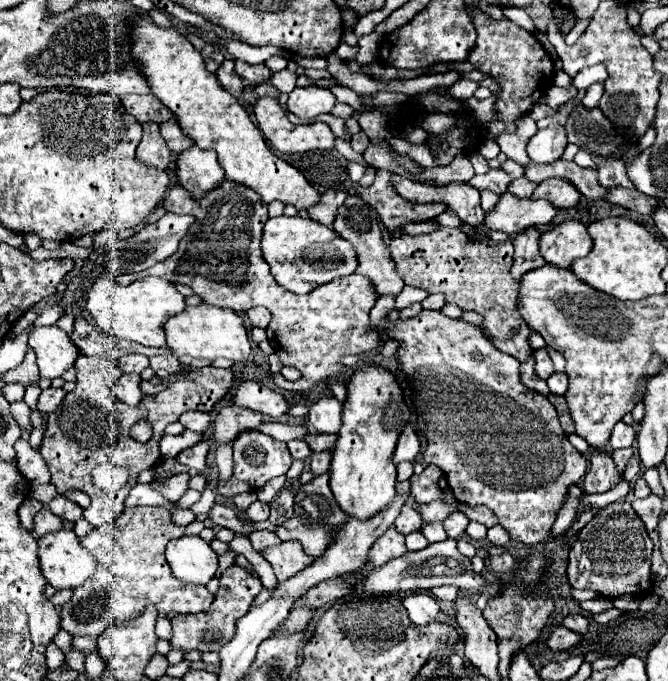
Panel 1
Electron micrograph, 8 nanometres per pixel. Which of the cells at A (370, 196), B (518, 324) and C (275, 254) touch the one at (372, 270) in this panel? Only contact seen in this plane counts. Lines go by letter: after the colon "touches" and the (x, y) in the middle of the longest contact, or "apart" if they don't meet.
A: touches (372, 209)
B: touches (393, 262)
C: touches (351, 245)

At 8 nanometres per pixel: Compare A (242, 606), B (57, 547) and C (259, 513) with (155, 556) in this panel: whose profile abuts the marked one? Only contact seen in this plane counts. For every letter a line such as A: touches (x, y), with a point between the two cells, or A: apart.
A: touches (195, 613)
B: touches (93, 559)
C: apart

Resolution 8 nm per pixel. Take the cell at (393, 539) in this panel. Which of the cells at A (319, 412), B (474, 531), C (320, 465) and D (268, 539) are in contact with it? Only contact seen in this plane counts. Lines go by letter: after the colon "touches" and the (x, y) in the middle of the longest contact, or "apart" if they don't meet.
A: apart
B: apart
C: apart
D: apart

